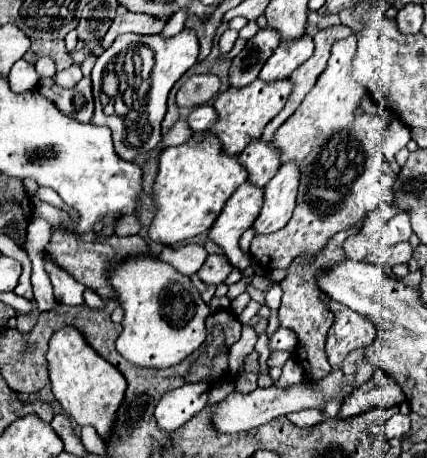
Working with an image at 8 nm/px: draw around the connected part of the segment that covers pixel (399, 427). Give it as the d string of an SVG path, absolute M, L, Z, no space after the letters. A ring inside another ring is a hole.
M396 413L394 417L388 419L386 423L386 437L392 439L392 437L402 437L410 433L410 417L408 415L402 415L402 413Z

